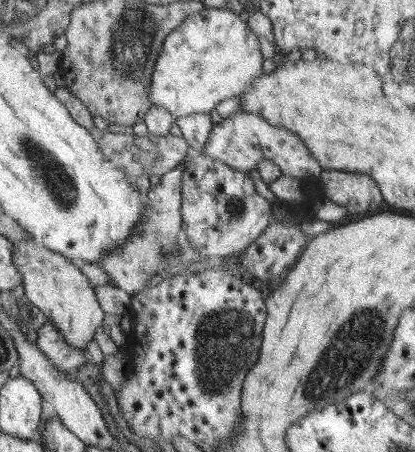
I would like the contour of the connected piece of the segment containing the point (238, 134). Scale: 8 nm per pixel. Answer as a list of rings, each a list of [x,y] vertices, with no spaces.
[[[242,110],[230,114],[222,122],[218,122],[214,126],[204,150],[198,154],[210,155],[214,159],[220,159],[226,165],[242,172],[257,169],[258,163],[261,163],[264,159],[278,163],[278,167],[282,169],[284,175],[301,180],[318,179],[323,172],[320,161],[312,156],[306,142],[296,132],[292,132],[290,128],[274,126],[268,120],[262,118],[260,114],[242,112]]]

